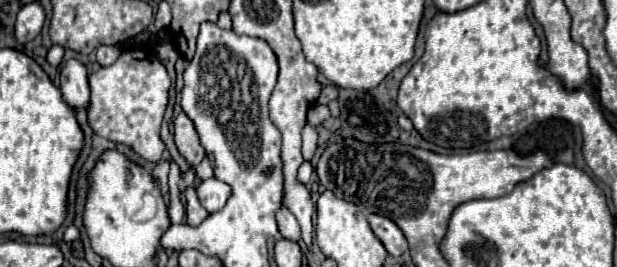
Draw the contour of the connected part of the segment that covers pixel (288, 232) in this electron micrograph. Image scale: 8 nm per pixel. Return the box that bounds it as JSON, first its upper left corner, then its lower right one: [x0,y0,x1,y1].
[277,205,301,241]

